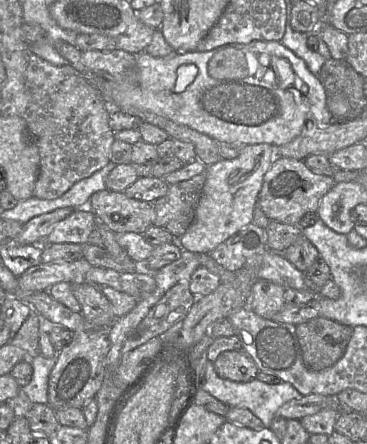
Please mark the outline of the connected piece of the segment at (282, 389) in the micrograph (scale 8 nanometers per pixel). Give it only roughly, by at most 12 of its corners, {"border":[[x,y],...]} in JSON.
{"border":[[207,360],[201,389],[246,408],[270,428],[276,411],[302,395],[287,382],[222,379]]}

